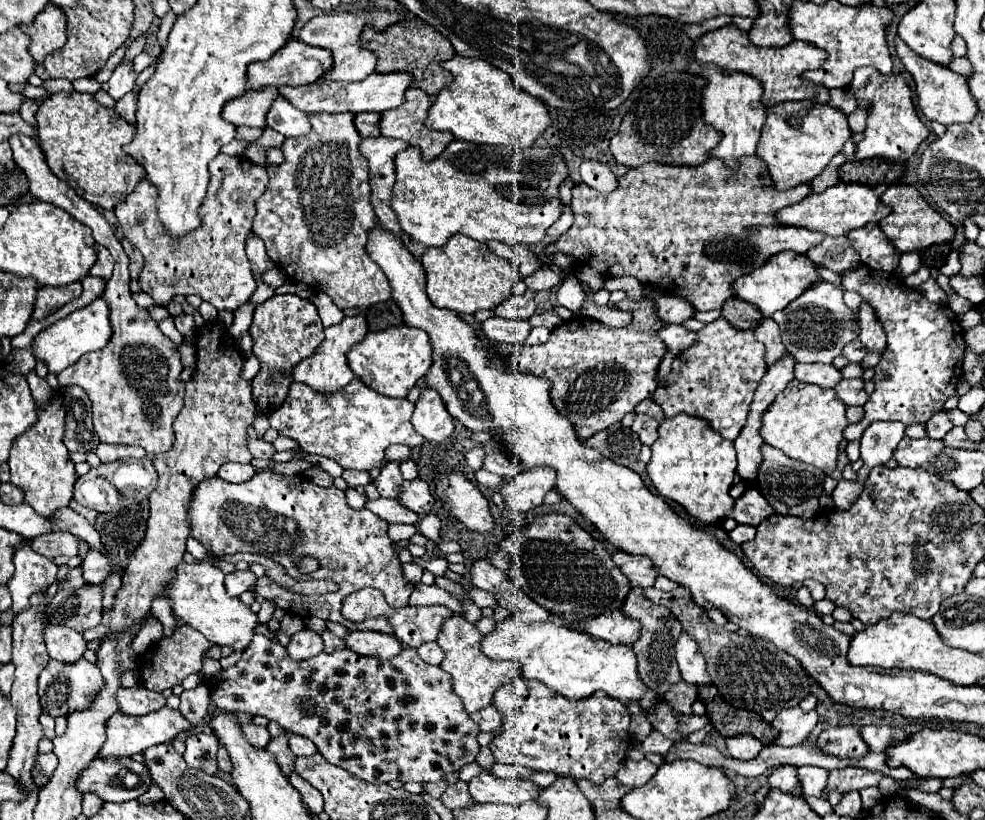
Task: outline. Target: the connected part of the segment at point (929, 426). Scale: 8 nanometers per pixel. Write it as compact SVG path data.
M939 412L935 414L927 424L925 424L925 432L927 432L927 438L935 438L935 440L941 440L945 438L945 434L953 428L949 416L945 412Z

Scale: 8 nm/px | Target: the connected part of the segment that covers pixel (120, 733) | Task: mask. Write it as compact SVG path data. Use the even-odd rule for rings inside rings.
M169 706L157 710L157 712L149 712L147 716L129 716L123 712L117 712L109 718L107 722L107 742L103 746L103 750L99 752L99 756L133 756L137 752L147 750L153 744L161 744L161 742L171 742L177 734L193 730L193 724L189 724L179 710L173 710Z

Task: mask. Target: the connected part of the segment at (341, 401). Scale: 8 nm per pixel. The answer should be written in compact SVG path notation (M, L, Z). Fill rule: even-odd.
M355 378L351 384L347 384L345 388L341 388L335 394L319 394L317 390L313 390L311 386L303 384L303 382L293 382L291 390L285 398L285 402L281 404L279 410L275 410L269 416L271 428L275 428L281 436L293 438L299 442L299 448L309 452L309 454L319 454L325 458L335 460L337 464L341 464L343 468L355 468L355 470L373 470L373 468L381 468L385 462L385 448L391 444L403 444L413 447L421 447L425 438L421 434L415 432L415 428L411 426L411 414L413 414L413 404L397 398L389 398L389 396L381 396L379 392L367 388L359 378Z

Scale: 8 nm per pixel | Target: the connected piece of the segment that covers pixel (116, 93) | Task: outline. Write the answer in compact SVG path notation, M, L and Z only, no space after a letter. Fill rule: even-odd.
M123 60L113 70L113 74L109 78L109 94L111 94L111 98L117 100L117 98L125 96L127 92L131 92L135 88L135 80L137 80L137 72L133 70L133 64Z

